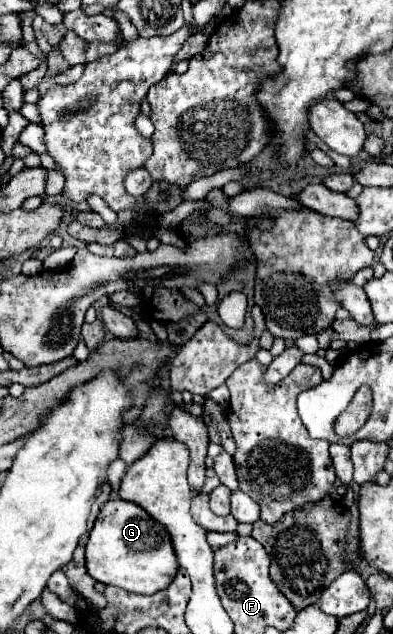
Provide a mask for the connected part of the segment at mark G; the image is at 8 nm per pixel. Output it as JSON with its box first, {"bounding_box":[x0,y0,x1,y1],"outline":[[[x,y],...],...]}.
{"bounding_box":[85,500,179,594],"outline":[[[127,500],[105,502],[89,534],[85,558],[91,578],[107,586],[119,586],[137,594],[155,594],[165,590],[179,570],[169,532],[157,524],[141,506]]]}

